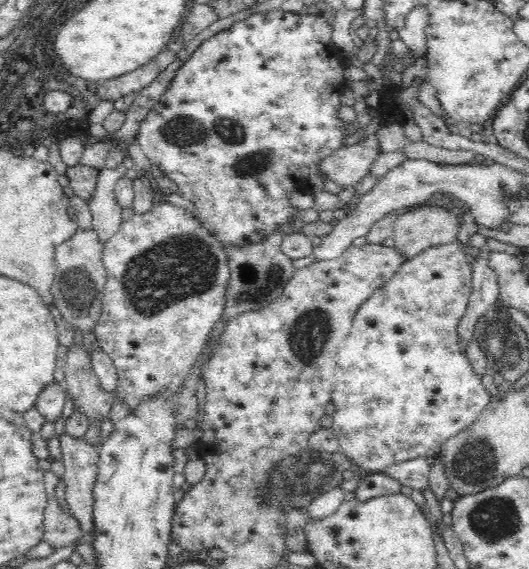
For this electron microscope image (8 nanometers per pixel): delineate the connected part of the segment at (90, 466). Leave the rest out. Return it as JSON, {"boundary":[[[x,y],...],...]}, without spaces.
{"boundary":[[[66,433],[59,440],[62,448],[61,461],[65,465],[65,474],[63,475],[67,487],[65,499],[68,502],[69,511],[80,522],[80,528],[84,530],[85,537],[89,540],[89,536],[93,532],[93,487],[99,474],[99,451],[83,439],[75,439]]]}

